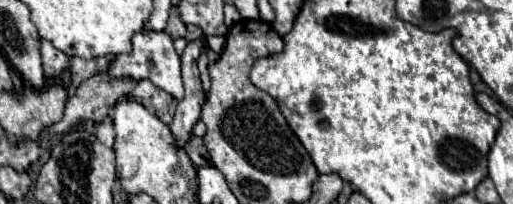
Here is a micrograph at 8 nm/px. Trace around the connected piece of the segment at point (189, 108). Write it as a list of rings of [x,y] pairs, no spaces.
[[[195,40],[187,44],[183,56],[181,56],[181,72],[183,72],[183,86],[185,86],[185,98],[179,100],[173,122],[171,122],[171,134],[175,136],[175,148],[183,148],[193,134],[195,124],[201,120],[201,106],[203,106],[203,86],[199,80],[197,70],[197,58],[201,54],[203,46],[201,40]]]

